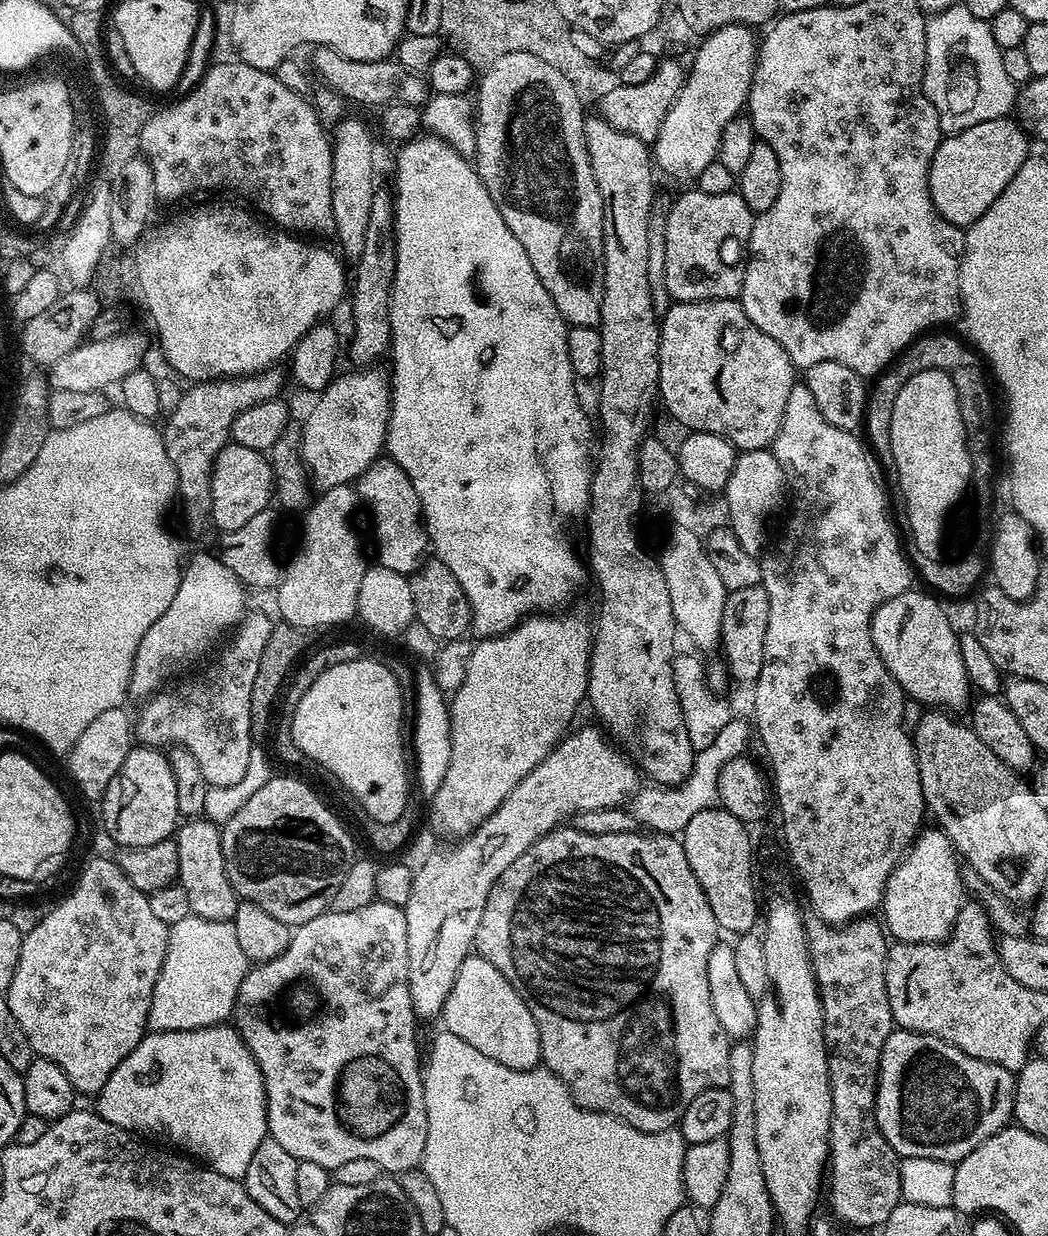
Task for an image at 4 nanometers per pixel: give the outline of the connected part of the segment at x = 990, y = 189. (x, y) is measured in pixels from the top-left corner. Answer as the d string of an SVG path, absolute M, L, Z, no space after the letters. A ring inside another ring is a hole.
M999 116L990 122L978 122L978 126L945 135L930 162L928 175L930 198L938 214L961 230L982 218L1002 190L1015 181L1018 170L1029 163L1028 143L1028 133L1008 116Z

